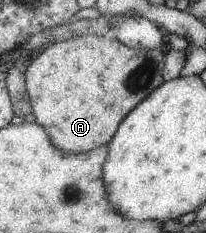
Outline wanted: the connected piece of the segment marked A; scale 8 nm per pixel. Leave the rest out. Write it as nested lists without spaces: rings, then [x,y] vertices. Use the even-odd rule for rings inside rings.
[[[110,35],[74,36],[70,40],[57,41],[24,70],[35,120],[50,133],[54,145],[65,153],[82,154],[107,145],[116,136],[128,113],[165,83],[163,70],[166,61],[167,54],[160,48],[133,49]]]

